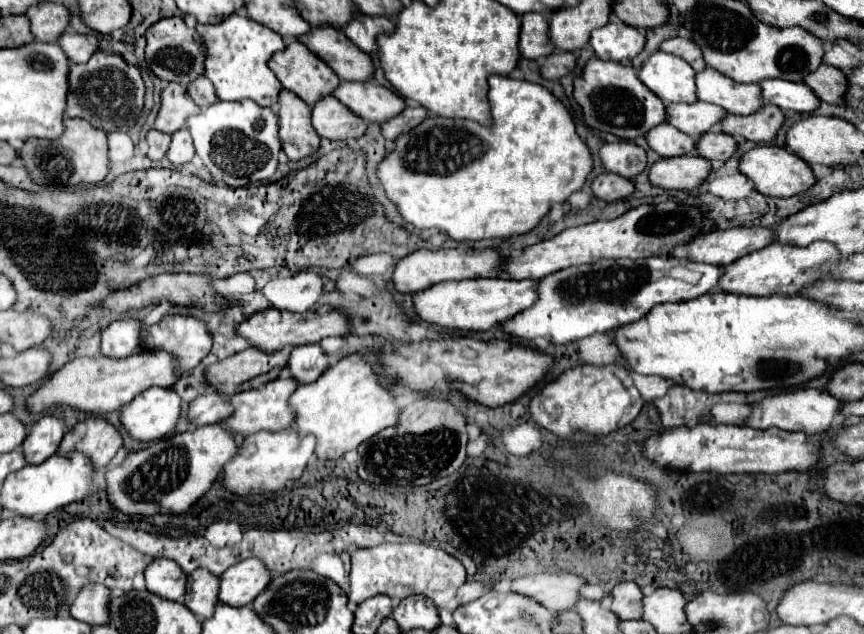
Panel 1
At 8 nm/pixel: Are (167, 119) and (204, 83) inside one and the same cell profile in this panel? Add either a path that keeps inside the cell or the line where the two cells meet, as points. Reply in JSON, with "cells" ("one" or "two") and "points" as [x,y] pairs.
{"cells":"two","points":[[187,87],[187,91],[190,95],[190,98],[192,98],[192,100],[194,100],[194,102],[198,104],[198,106],[201,106],[202,108]]}

